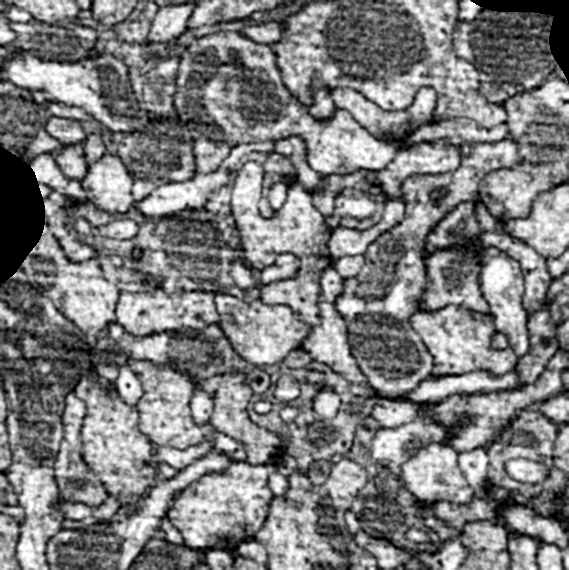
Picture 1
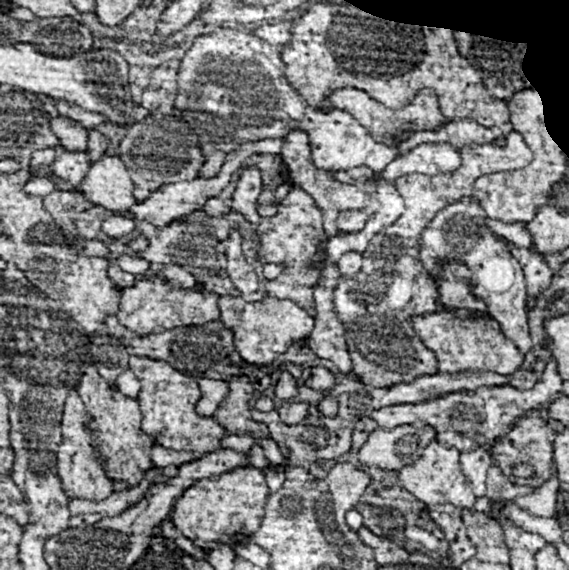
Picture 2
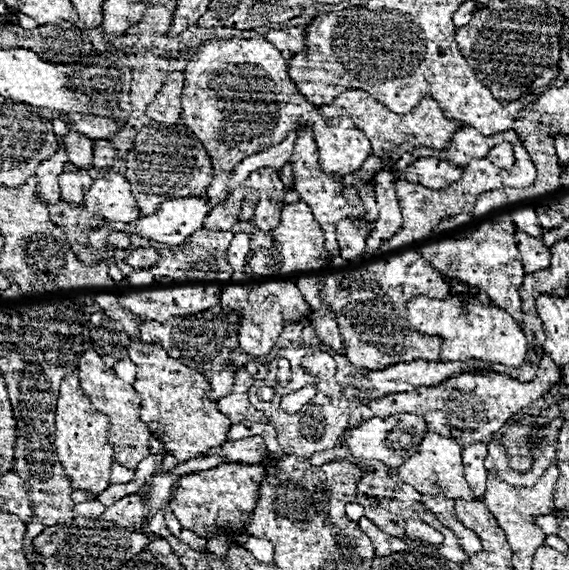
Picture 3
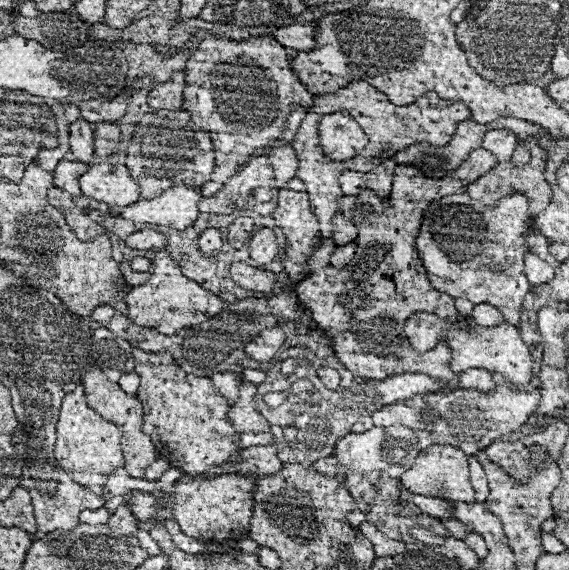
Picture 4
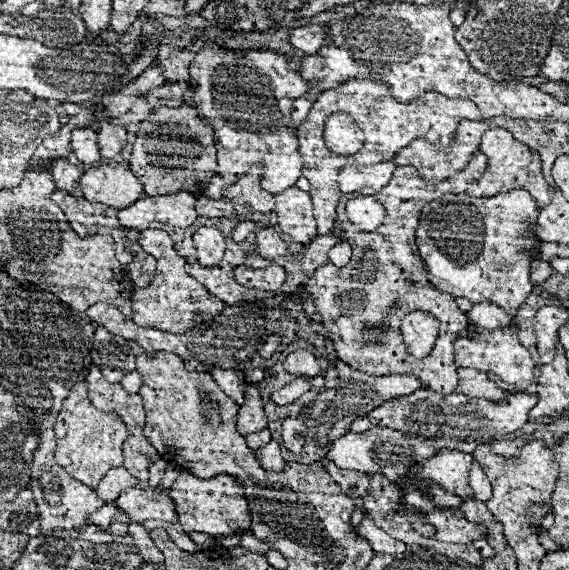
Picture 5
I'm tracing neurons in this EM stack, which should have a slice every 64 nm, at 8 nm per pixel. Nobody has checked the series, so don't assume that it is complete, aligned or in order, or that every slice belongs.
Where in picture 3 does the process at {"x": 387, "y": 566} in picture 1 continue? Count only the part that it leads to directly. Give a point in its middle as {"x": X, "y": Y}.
{"x": 385, "y": 545}

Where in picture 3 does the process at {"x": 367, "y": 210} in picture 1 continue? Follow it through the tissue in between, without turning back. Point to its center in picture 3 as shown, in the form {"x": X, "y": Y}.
{"x": 325, "y": 194}

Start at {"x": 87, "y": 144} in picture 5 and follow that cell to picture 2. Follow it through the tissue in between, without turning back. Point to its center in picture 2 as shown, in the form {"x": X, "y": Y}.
{"x": 73, "y": 137}

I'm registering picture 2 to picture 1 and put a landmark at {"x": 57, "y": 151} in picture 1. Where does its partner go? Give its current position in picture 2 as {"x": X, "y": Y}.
{"x": 57, "y": 151}

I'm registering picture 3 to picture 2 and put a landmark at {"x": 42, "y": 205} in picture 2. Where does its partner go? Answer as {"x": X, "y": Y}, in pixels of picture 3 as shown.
{"x": 45, "y": 220}

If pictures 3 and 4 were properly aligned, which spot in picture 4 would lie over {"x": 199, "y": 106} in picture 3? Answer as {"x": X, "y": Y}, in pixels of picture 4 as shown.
{"x": 197, "y": 97}

